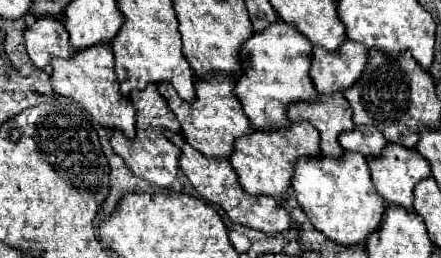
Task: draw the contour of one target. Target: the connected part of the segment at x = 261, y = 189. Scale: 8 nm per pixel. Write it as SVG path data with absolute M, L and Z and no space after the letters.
M292 123L286 129L276 131L254 131L242 139L236 139L230 163L238 175L242 189L248 195L266 195L274 199L284 199L292 185L294 165L302 157L320 157L320 137L310 123Z

